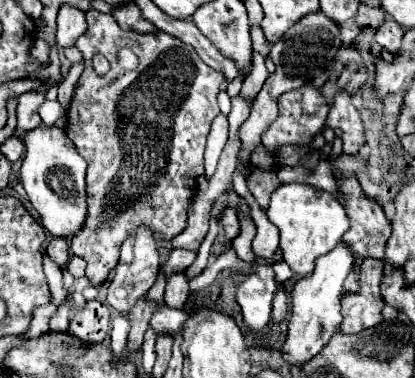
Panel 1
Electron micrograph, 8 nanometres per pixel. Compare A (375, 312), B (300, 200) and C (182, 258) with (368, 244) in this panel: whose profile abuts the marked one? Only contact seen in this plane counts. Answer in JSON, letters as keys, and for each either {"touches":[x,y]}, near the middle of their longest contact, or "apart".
{"A":{"touches":[358,273]},"B":{"touches":[347,218]},"C":"apart"}

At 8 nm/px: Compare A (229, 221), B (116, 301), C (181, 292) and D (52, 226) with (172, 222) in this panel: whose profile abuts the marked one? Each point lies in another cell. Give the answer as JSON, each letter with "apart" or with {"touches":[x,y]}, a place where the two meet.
{"A":"apart","B":{"touches":[123,243]},"C":"apart","D":{"touches":[84,179]}}

